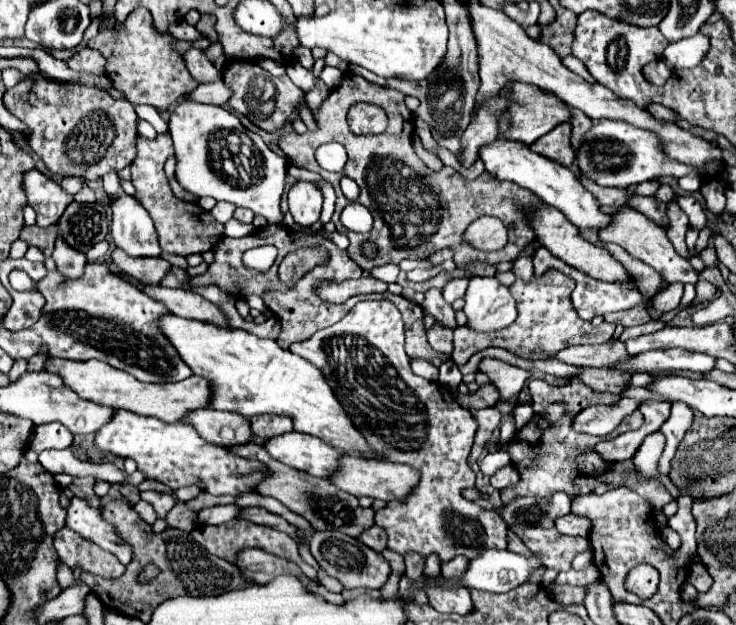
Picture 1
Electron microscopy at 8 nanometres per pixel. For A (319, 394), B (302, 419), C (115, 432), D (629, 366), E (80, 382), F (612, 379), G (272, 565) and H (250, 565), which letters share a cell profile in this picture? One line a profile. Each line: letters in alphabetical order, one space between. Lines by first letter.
A B
C
D
E
F
G H

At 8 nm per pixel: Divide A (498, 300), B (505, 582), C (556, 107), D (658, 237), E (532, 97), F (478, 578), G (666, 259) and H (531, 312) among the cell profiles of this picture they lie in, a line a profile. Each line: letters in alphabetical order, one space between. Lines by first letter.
A
B F
C E
D G
H

